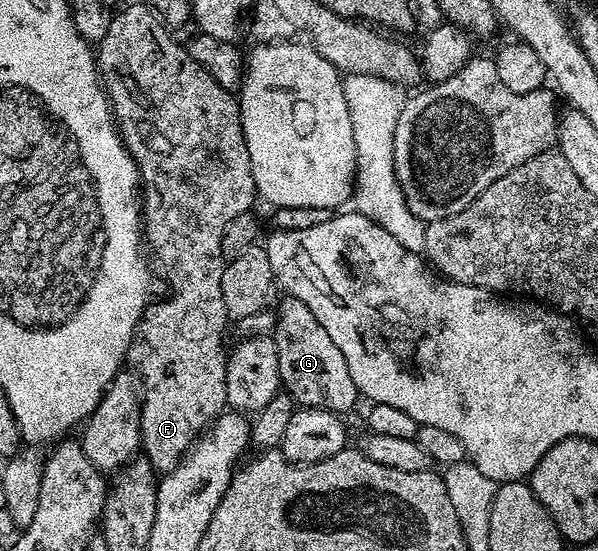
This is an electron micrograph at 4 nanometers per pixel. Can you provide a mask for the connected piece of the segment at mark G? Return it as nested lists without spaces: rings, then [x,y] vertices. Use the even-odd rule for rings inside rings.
[[[285,296],[275,313],[274,340],[283,392],[288,393],[297,406],[305,409],[325,409],[344,415],[347,409],[354,408],[358,394],[354,379],[350,379],[350,367],[346,367],[346,355],[334,347],[334,339],[326,335],[322,323],[314,319],[310,307],[297,297]]]

